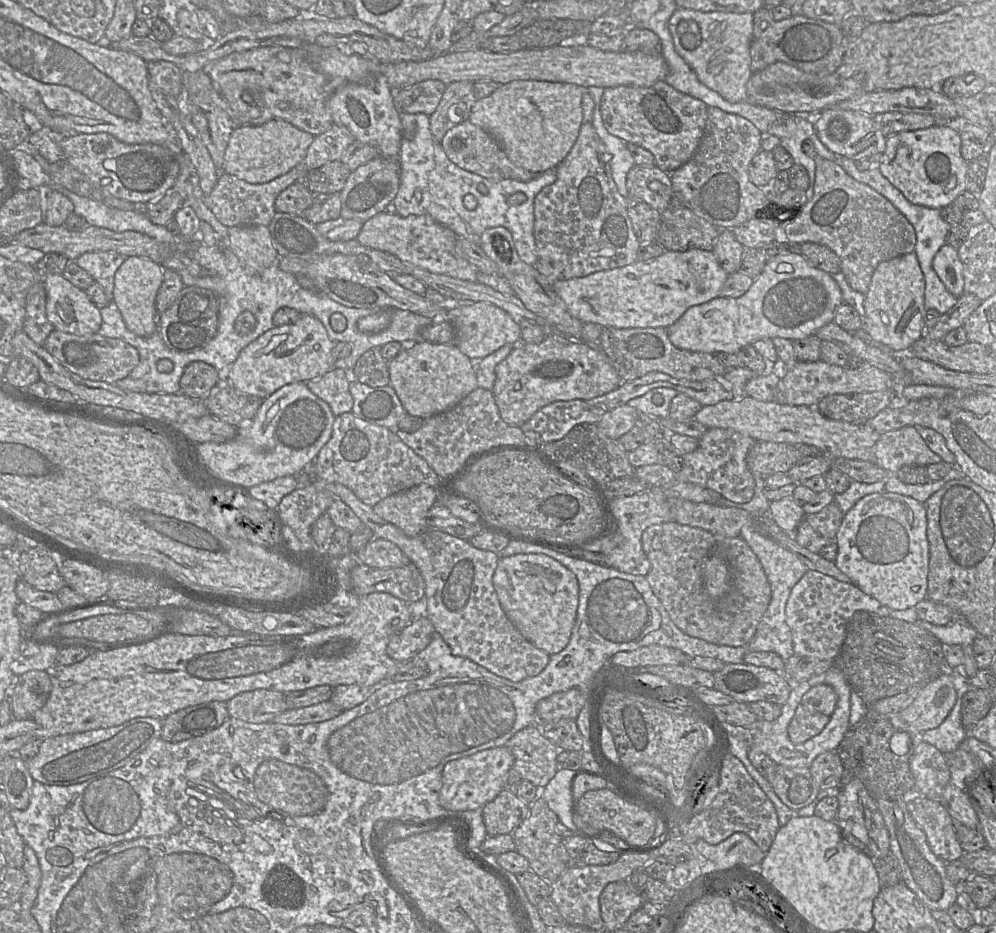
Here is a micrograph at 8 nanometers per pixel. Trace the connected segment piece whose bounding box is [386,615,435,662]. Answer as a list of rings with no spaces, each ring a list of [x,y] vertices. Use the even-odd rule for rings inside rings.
[[[420,615],[391,637],[386,653],[397,662],[410,660],[429,645],[434,632],[435,628],[430,619],[426,615]]]

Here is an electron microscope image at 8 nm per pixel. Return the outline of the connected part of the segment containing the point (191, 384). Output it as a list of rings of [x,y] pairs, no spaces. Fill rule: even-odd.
[[[191,362],[180,378],[180,392],[192,398],[204,399],[223,374],[206,362]]]

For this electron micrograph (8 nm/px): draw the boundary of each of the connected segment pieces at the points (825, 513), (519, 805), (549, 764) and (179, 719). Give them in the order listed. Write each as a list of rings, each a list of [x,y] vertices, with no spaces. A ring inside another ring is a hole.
[[[833,501],[820,512],[806,515],[795,530],[796,542],[813,553],[836,541],[844,514]]]
[[[504,788],[482,807],[487,834],[511,834],[528,816],[530,805],[520,800],[510,788]]]
[[[538,725],[515,733],[504,745],[514,757],[513,769],[523,780],[543,788],[554,777],[558,749],[542,735]]]
[[[212,701],[178,710],[163,720],[161,738],[182,742],[204,735],[229,718],[226,702]]]

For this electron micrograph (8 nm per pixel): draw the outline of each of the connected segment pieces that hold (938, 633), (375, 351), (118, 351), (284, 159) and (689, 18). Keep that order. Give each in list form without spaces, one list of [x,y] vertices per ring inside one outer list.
[[[960,617],[945,626],[938,626],[927,621],[917,622],[921,628],[929,631],[945,646],[972,645],[979,636],[978,632],[966,620]]]
[[[380,347],[372,348],[360,357],[354,373],[359,382],[373,388],[390,384],[387,361],[382,357]]]
[[[53,330],[46,338],[43,347],[65,368],[82,378],[115,383],[131,373],[140,360],[139,351],[118,338],[110,338],[94,333],[76,335]]]
[[[279,118],[257,125],[237,125],[224,153],[220,172],[225,172],[249,183],[261,184],[281,176],[305,157],[315,136]]]
[[[676,8],[668,20],[668,29],[675,51],[695,72],[702,84],[730,103],[746,101],[746,85],[752,75],[752,13],[702,12]]]

